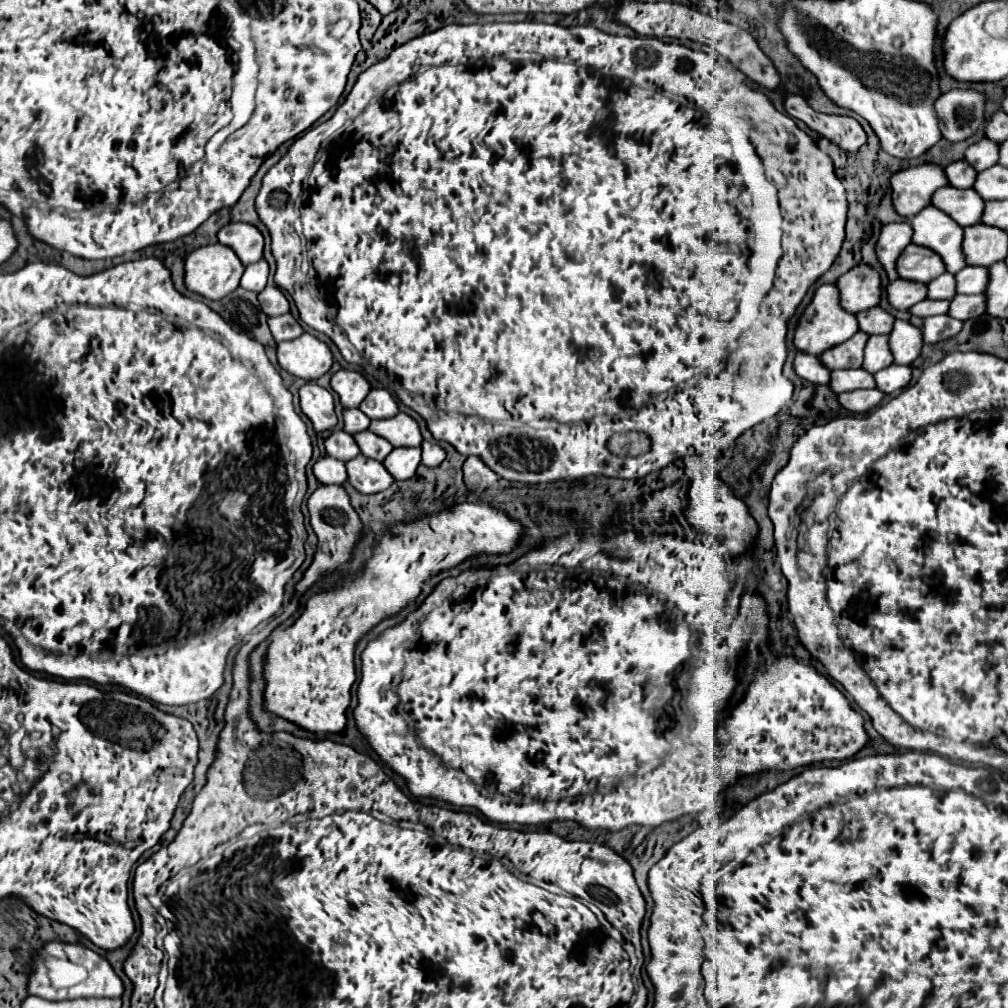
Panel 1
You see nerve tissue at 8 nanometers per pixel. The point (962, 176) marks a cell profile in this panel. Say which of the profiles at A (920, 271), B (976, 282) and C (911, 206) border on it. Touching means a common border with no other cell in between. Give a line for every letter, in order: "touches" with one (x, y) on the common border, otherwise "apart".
A: apart
B: apart
C: touches (945, 176)

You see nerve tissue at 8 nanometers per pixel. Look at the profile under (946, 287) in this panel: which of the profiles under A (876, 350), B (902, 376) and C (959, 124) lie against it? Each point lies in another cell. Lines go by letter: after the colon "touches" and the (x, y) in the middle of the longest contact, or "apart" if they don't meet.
A: apart
B: apart
C: apart

